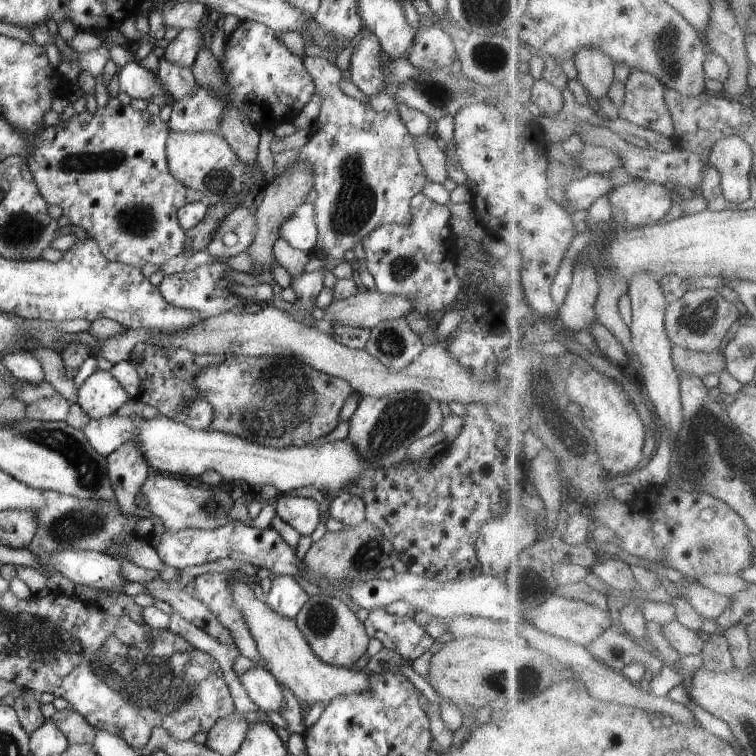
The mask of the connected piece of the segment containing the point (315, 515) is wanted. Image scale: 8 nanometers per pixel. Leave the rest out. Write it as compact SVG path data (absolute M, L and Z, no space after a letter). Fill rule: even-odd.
M278 495L272 502L277 516L301 536L312 535L320 523L320 504L312 498Z

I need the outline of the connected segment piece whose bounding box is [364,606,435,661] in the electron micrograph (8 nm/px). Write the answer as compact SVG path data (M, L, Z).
M370 608L370 614L364 622L366 634L370 639L378 639L384 647L400 654L406 660L416 660L426 650L434 648L435 640L428 635L425 628L411 617L390 614L386 608Z

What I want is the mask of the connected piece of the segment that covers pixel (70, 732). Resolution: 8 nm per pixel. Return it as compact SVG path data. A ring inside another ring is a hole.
M71 708L60 710L56 712L52 718L54 726L66 736L69 745L80 744L93 744L94 729L78 712Z

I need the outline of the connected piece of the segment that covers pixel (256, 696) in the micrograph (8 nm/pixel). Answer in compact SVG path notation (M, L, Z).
M252 668L238 676L240 684L248 692L250 700L256 704L260 714L276 712L284 708L284 692L280 682L266 669Z

